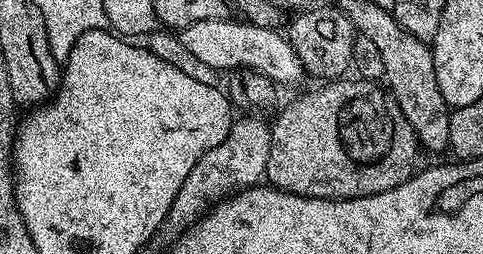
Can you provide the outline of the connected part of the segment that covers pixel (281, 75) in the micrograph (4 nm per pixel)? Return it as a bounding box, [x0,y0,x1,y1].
[181,19,304,85]

